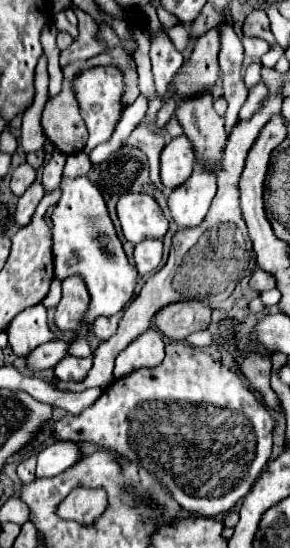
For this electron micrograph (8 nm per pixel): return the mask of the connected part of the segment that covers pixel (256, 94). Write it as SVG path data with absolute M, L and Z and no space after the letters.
M260 81L254 89L250 89L248 99L246 99L246 103L242 105L242 109L240 109L240 119L248 119L252 113L256 113L256 109L262 105L262 101L264 101L266 95L268 95L268 91L264 89L262 81Z

